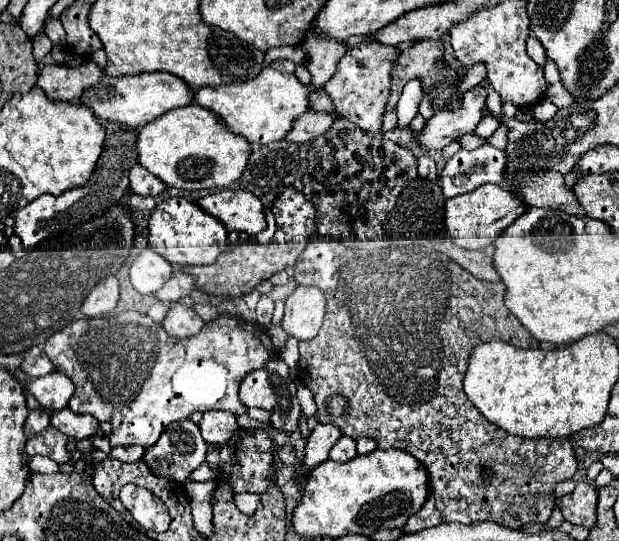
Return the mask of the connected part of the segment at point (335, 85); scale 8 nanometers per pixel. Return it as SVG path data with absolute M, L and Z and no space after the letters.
M359 44L351 48L341 58L333 78L323 86L325 92L333 98L337 114L355 122L361 130L369 134L379 132L383 122L383 110L385 110L389 88L391 88L391 70L399 54L401 50L397 50L395 46L385 46L385 44Z

